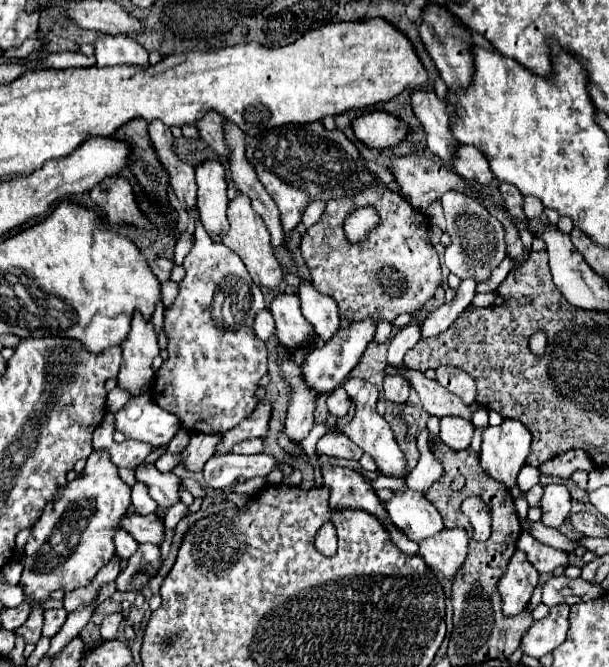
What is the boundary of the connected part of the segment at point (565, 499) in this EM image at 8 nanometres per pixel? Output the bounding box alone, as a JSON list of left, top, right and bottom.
[541,484,571,528]

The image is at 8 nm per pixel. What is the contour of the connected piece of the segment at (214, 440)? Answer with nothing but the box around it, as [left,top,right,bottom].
[181,434,221,472]

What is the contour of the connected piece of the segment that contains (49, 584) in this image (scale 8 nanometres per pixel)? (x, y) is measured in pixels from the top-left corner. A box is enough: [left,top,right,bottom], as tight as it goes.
[21,450,131,602]

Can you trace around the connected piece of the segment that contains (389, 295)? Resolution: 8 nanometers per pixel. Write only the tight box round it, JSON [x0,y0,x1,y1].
[301,184,443,322]

